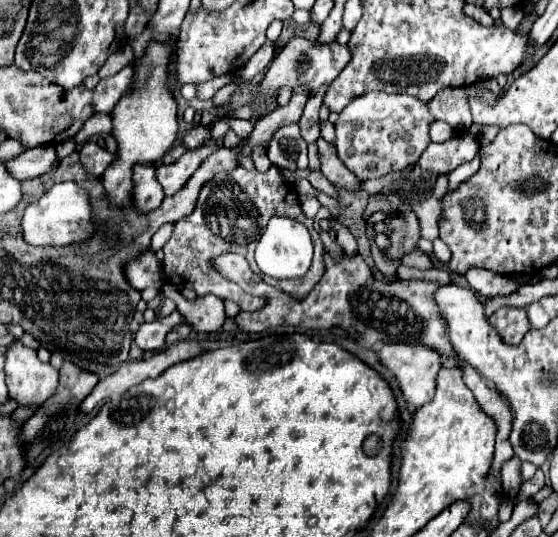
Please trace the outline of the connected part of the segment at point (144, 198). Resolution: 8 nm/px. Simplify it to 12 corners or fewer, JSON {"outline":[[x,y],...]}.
{"outline":[[134,166],[134,206],[150,212],[164,190],[154,166]]}

